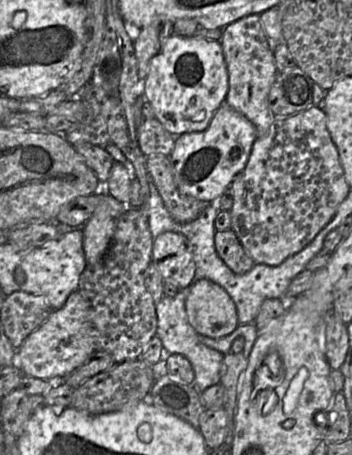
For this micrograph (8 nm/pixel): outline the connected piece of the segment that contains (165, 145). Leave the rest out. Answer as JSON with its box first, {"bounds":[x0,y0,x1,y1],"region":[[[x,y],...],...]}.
{"bounds":[137,119,175,157],"region":[[[145,119],[137,127],[139,148],[146,156],[163,154],[167,157],[174,148],[175,139],[157,119]]]}

